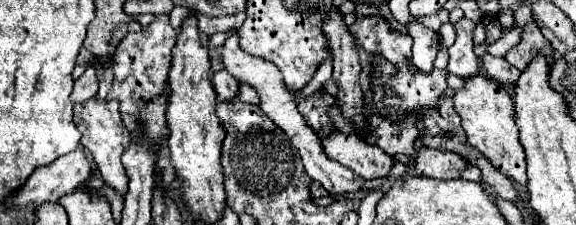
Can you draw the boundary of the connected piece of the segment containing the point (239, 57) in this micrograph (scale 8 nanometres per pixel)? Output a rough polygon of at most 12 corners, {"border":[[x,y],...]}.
{"border":[[236,29],[224,69],[256,89],[262,111],[288,135],[306,173],[330,195],[364,179],[328,159],[278,67],[246,53]]}

